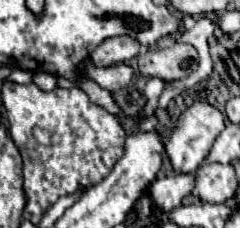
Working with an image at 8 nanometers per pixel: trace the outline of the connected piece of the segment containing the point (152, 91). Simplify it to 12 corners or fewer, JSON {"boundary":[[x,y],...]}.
{"boundary":[[148,79],[144,107],[138,117],[158,109],[158,97],[164,89],[162,79]]}

